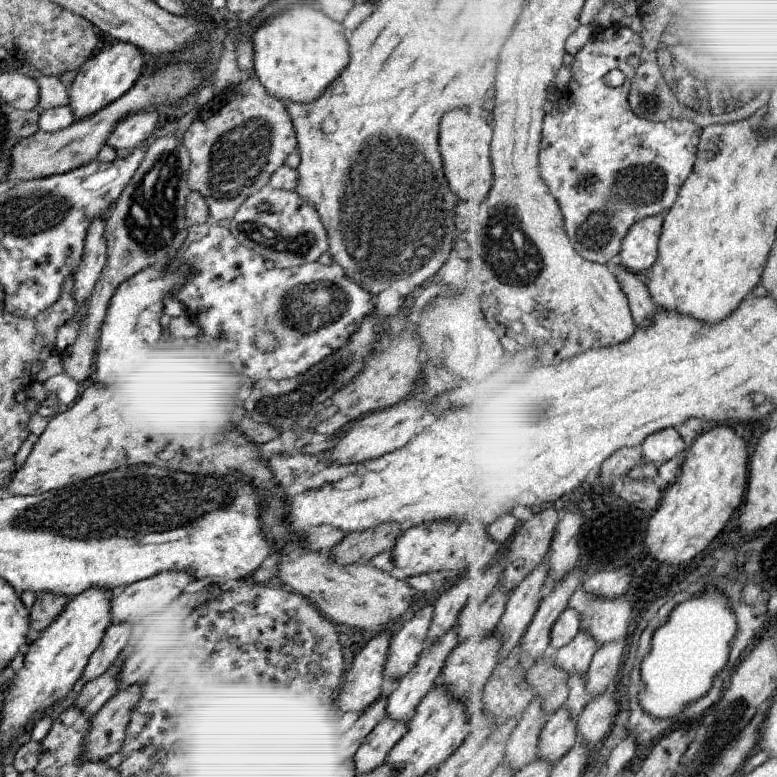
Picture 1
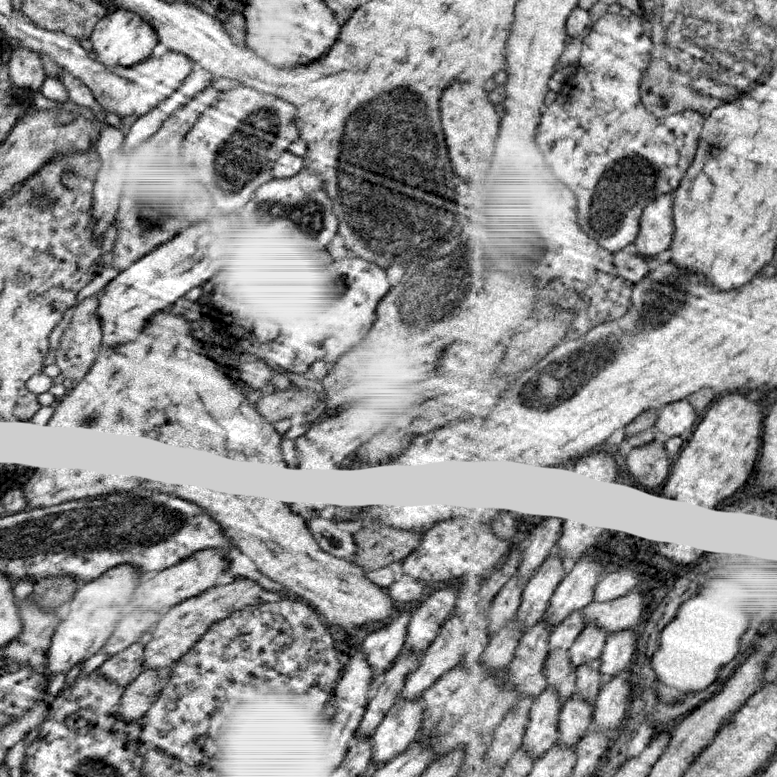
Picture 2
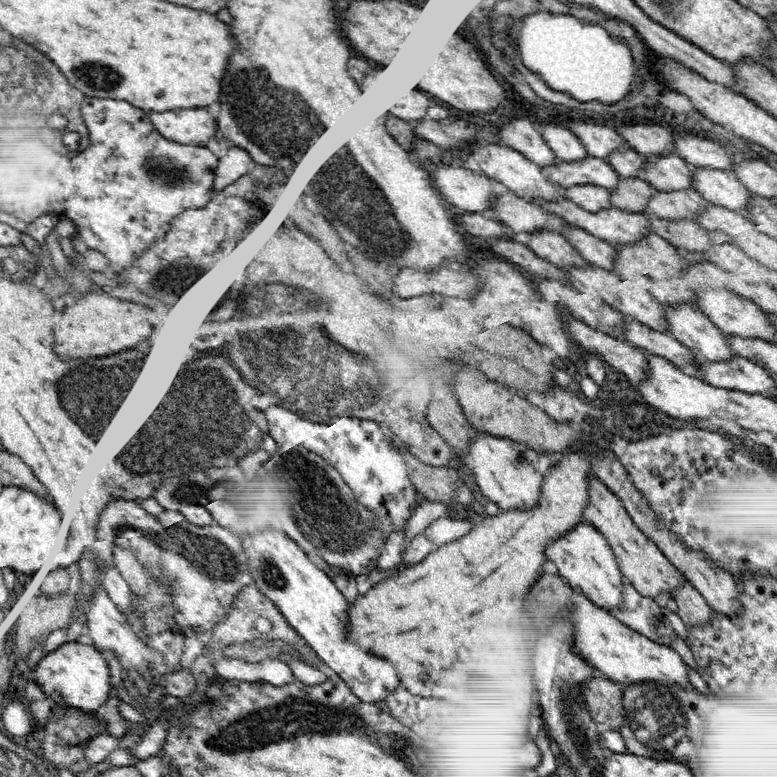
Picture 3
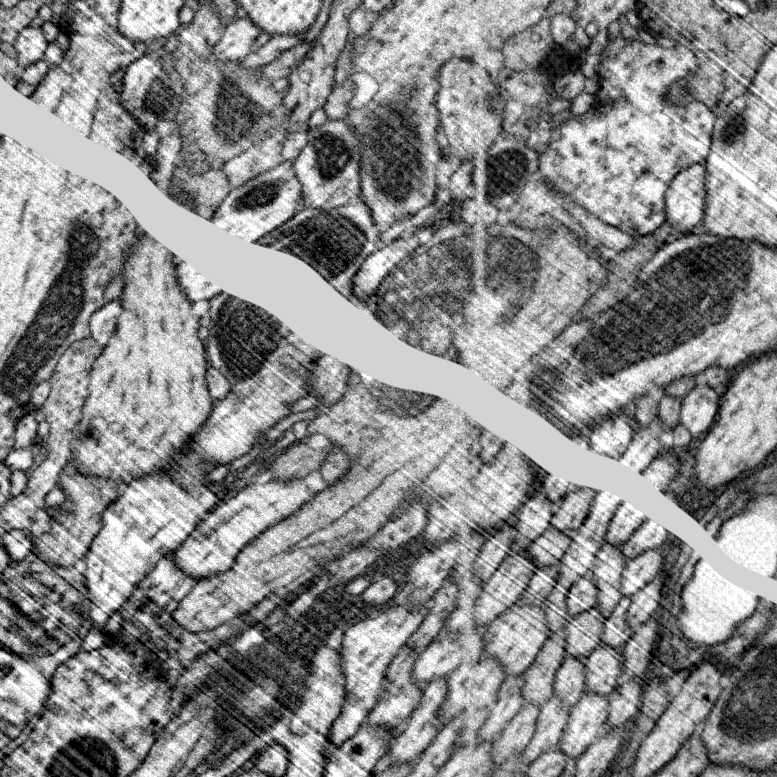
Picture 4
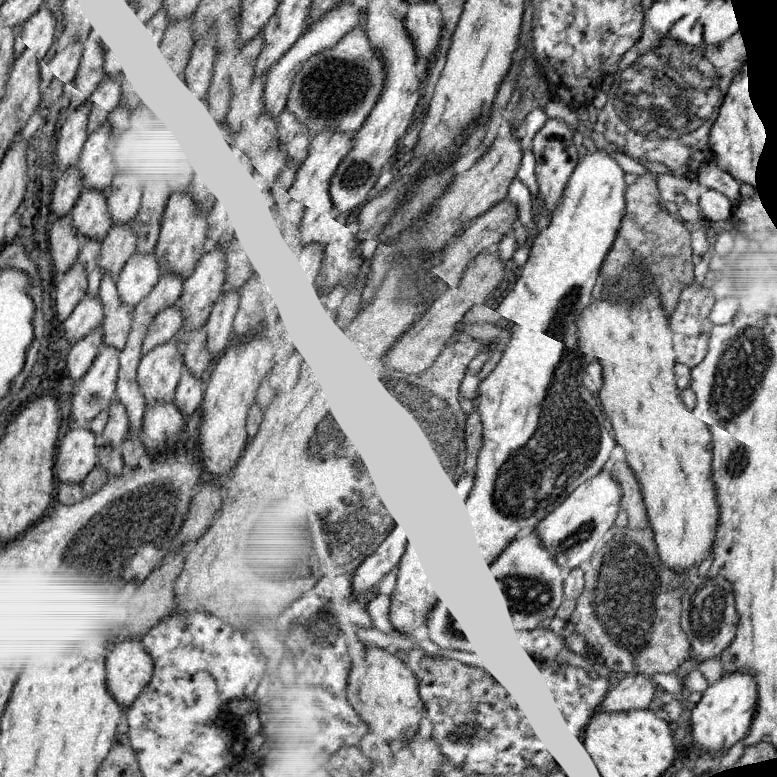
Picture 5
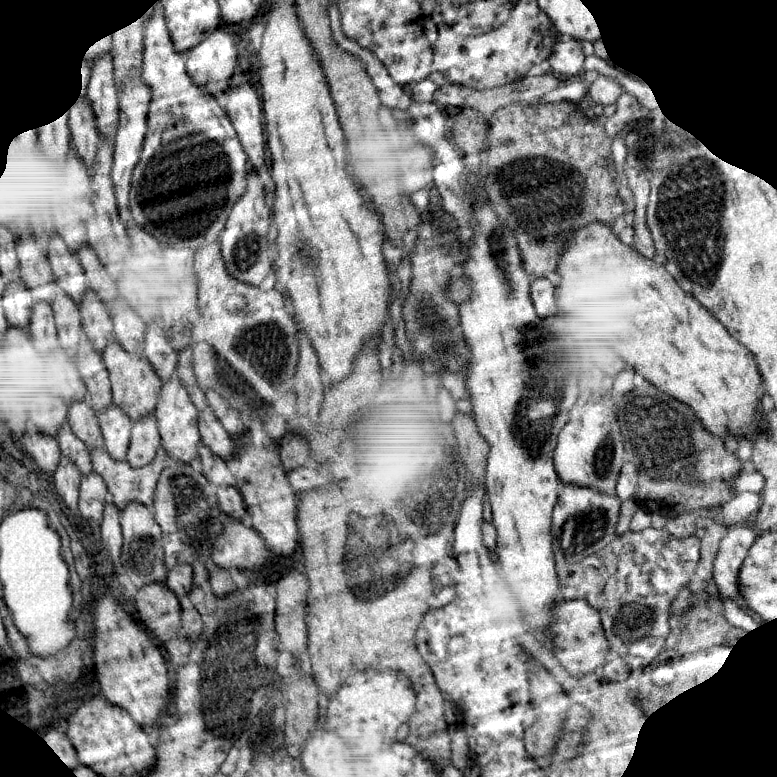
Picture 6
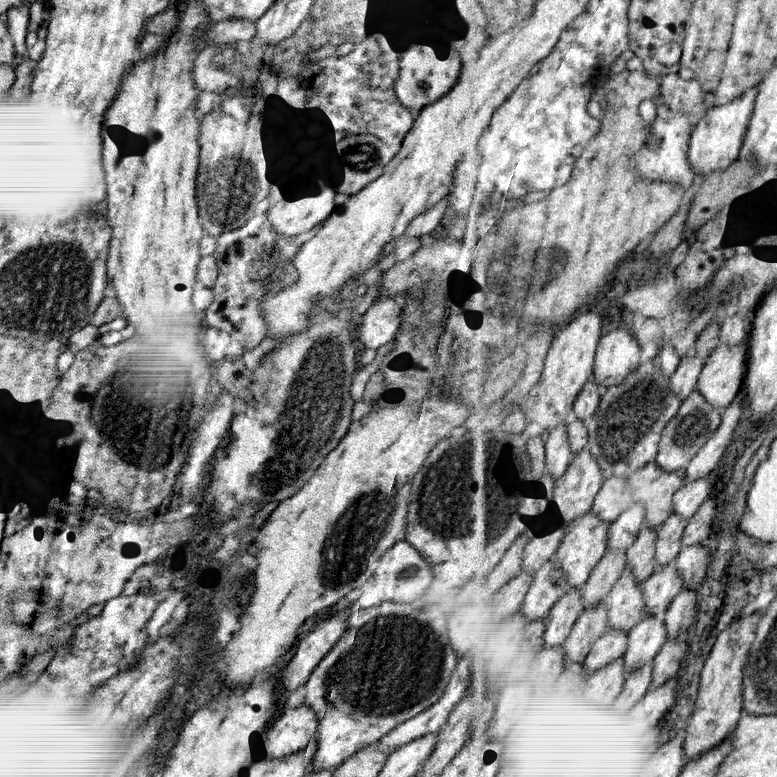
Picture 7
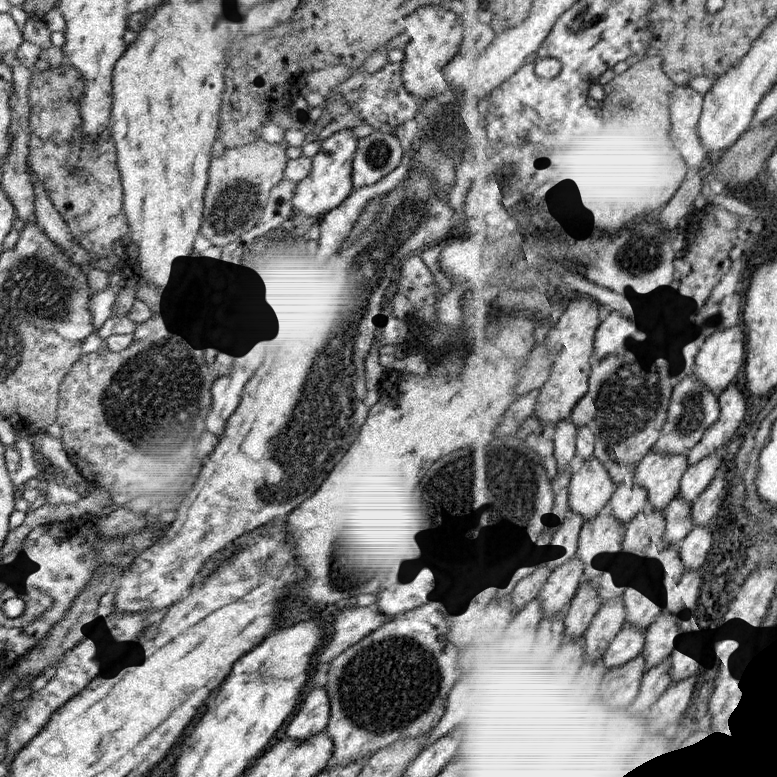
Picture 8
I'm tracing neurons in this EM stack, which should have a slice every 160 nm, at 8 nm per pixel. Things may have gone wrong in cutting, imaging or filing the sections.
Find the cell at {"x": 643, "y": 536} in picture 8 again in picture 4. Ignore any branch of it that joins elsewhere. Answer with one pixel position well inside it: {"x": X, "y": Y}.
{"x": 584, "y": 596}

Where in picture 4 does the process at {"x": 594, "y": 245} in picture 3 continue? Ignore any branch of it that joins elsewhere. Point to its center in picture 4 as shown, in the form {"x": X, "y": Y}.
{"x": 544, "y": 581}

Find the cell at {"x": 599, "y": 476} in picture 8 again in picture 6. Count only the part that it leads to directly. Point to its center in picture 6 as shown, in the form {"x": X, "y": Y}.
{"x": 175, "y": 417}

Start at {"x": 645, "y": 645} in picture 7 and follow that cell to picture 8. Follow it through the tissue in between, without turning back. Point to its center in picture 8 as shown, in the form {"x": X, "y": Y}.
{"x": 664, "y": 636}

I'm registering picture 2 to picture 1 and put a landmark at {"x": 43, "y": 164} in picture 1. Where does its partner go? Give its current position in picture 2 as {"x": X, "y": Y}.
{"x": 45, "y": 147}

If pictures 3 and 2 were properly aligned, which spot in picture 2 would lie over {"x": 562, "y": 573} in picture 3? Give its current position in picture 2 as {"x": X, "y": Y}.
{"x": 195, "y": 536}

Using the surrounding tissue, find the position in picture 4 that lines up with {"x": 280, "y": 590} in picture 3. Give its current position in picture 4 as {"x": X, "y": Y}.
{"x": 221, "y": 215}

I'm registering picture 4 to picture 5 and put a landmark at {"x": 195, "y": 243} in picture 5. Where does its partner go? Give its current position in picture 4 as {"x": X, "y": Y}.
{"x": 525, "y": 602}

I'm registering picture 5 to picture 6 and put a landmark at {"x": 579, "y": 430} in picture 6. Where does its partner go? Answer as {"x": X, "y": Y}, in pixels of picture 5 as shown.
{"x": 561, "y": 516}

